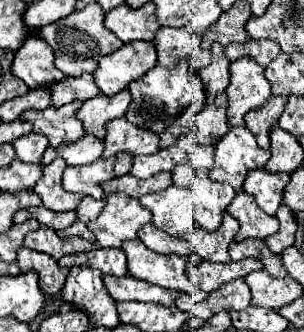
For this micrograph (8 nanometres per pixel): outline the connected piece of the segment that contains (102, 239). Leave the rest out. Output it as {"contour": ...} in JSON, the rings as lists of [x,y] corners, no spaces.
{"contour":[[[117,193],[105,197],[105,209],[89,223],[99,247],[121,247],[123,241],[137,239],[137,231],[151,221],[151,211],[139,199]]]}

